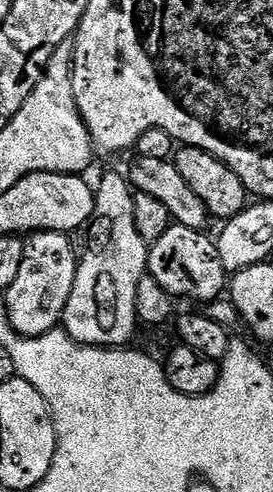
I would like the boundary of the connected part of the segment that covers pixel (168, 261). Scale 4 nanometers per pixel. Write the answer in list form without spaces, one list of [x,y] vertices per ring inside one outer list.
[[[172,223],[163,237],[150,245],[147,254],[149,275],[157,278],[157,282],[161,282],[161,286],[165,286],[165,290],[169,290],[169,294],[180,301],[200,300],[200,305],[206,306],[228,291],[229,274],[225,266],[221,266],[221,254],[217,254],[215,240],[207,235],[206,231],[189,230]]]

